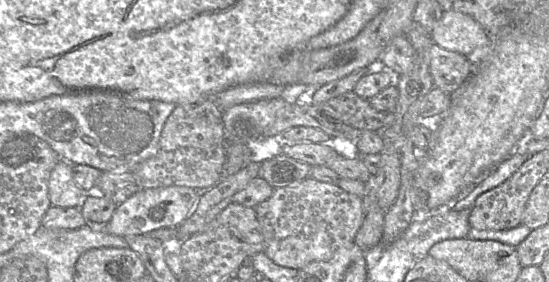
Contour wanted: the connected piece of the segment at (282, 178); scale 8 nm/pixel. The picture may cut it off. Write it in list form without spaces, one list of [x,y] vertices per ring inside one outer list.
[[[279,154],[260,164],[259,177],[274,189],[283,188],[295,181],[309,177],[311,165],[284,154]]]

